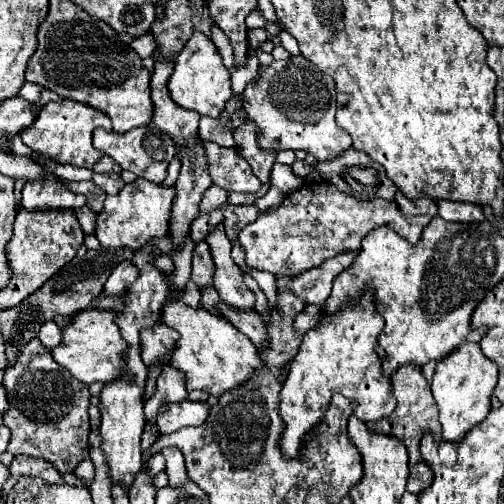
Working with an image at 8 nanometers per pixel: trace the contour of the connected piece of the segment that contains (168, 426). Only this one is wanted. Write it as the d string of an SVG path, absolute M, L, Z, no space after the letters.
M192 400L164 404L164 408L160 408L158 428L162 434L172 434L186 426L200 426L206 420L208 410L210 406L206 402L202 404L202 402L192 402Z

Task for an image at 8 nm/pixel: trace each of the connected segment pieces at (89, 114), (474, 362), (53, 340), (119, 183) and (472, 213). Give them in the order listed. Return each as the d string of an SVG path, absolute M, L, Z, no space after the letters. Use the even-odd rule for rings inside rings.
M60 100L60 102L48 102L40 110L36 122L32 126L24 128L20 132L20 136L22 136L24 144L34 150L34 154L50 156L50 158L58 160L60 164L92 168L102 158L102 152L98 152L92 146L92 130L98 126L104 130L112 130L112 122L100 110L88 108L88 104L80 104L74 100Z
M476 342L462 344L452 354L444 356L432 378L432 394L440 408L442 436L446 442L458 442L470 428L480 424L490 412L490 396L498 382L498 366L482 354Z
M52 320L44 322L38 330L38 340L46 346L46 348L54 348L56 344L60 344L60 326L54 324Z
M108 172L108 174L94 174L92 180L106 192L106 194L118 194L124 188L124 180L120 178L120 174Z
M436 200L438 214L448 222L480 222L484 218L482 208L476 204L466 202L452 202L452 200Z

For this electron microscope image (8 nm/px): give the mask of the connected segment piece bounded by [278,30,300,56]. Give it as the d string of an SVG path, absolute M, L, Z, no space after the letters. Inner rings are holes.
M282 30L278 37L281 40L282 46L290 53L291 56L298 56L300 55L299 45L296 39L286 32L285 30Z

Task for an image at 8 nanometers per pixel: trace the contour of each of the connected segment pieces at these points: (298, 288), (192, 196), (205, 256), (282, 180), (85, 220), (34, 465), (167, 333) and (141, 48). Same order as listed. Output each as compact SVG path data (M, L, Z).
M352 250L352 252L344 252L340 256L334 256L330 260L326 260L322 266L318 268L312 268L312 270L306 270L300 273L300 276L296 276L294 284L292 284L292 290L304 298L308 304L318 304L318 306L324 306L328 296L330 296L330 290L332 290L332 282L334 278L344 272L346 268L352 266L352 262L356 260L358 252Z
M156 64L150 86L152 86L152 102L154 102L152 122L174 140L174 144L178 148L178 154L180 154L180 162L182 162L180 178L176 182L176 198L174 198L174 206L172 206L172 220L170 220L170 230L172 230L170 236L172 236L174 248L178 248L180 244L184 244L186 234L190 232L192 220L200 214L198 204L202 200L204 190L212 184L212 178L210 178L210 172L208 172L208 160L206 160L206 154L204 154L204 146L200 144L200 138L198 138L200 116L196 116L196 112L176 108L176 104L172 104L172 98L168 96L166 82L168 82L168 76L172 74L172 68L174 68L174 64Z
M198 242L192 254L192 280L202 288L206 284L212 284L212 272L214 272L214 264L212 264L210 248L206 242Z
M274 164L272 174L270 174L270 184L276 186L276 188L280 188L284 194L288 194L288 192L294 192L296 188L300 188L300 184L304 184L304 182L302 182L302 178L298 178L298 176L292 174L290 166Z
M86 205L75 210L80 225L85 235L94 234L96 227L96 215Z
M14 456L12 464L10 464L10 478L4 484L2 492L4 496L14 488L14 484L20 480L20 476L34 476L34 478L42 478L50 484L62 484L62 476L60 472L54 472L56 468L52 468L52 464L48 464L46 460L40 458L30 458L30 456Z
M160 322L152 328L144 328L144 332L140 332L140 344L142 344L142 360L146 368L158 366L162 358L176 346L176 340L178 334Z
M146 34L146 36L142 36L142 38L136 38L129 46L140 54L140 58L144 60L144 58L148 58L148 56L152 56L152 52L154 52L154 48L156 48L156 44L154 44L154 38L150 36L150 34Z

